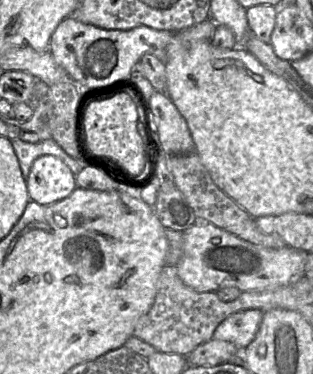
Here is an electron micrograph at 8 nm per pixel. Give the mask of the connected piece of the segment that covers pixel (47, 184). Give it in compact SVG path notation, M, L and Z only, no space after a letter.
M40 156L33 162L26 181L28 196L40 205L61 201L77 188L75 177L59 158Z

